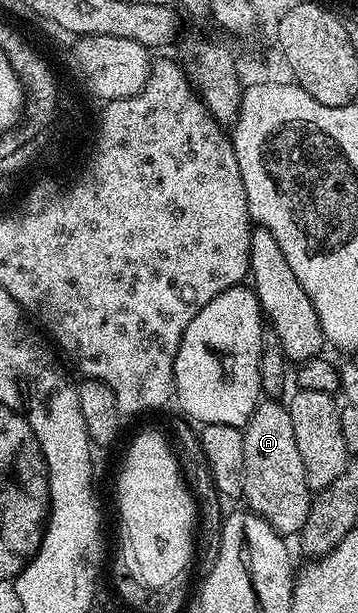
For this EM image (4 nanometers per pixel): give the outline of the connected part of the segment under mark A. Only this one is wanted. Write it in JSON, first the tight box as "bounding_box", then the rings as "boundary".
{"bounding_box":[242,401,314,537],"boundary":[[[261,401],[254,409],[250,421],[242,428],[246,445],[246,466],[242,469],[244,478],[244,494],[242,496],[247,510],[260,515],[276,532],[285,537],[299,536],[302,525],[306,525],[306,517],[310,517],[310,509],[314,498],[313,491],[306,481],[306,465],[302,465],[302,453],[298,453],[298,445],[294,441],[294,421],[290,421],[287,406],[280,401]]]}

